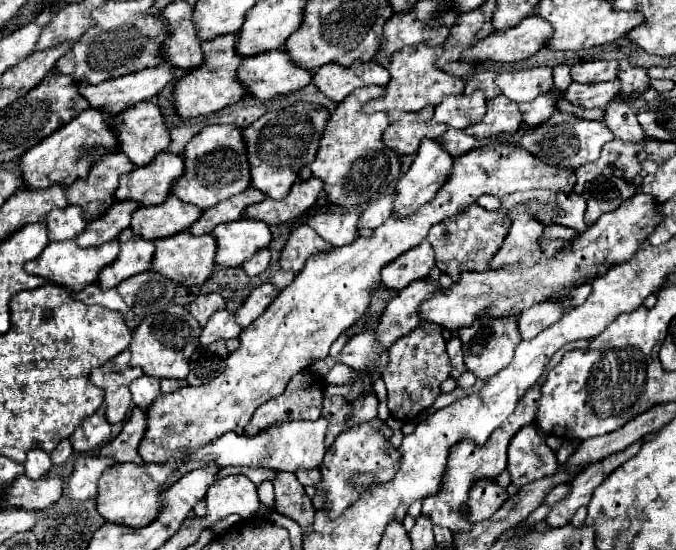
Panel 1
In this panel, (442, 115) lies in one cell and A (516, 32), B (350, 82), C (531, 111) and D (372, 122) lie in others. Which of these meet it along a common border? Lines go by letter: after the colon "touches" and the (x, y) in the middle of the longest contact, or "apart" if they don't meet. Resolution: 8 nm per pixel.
A: apart
B: apart
C: apart
D: apart

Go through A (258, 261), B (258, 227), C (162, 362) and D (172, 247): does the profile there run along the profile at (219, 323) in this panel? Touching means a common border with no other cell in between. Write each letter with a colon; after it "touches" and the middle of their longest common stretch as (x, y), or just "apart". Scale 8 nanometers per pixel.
A: apart
B: apart
C: touches (199, 336)
D: apart

